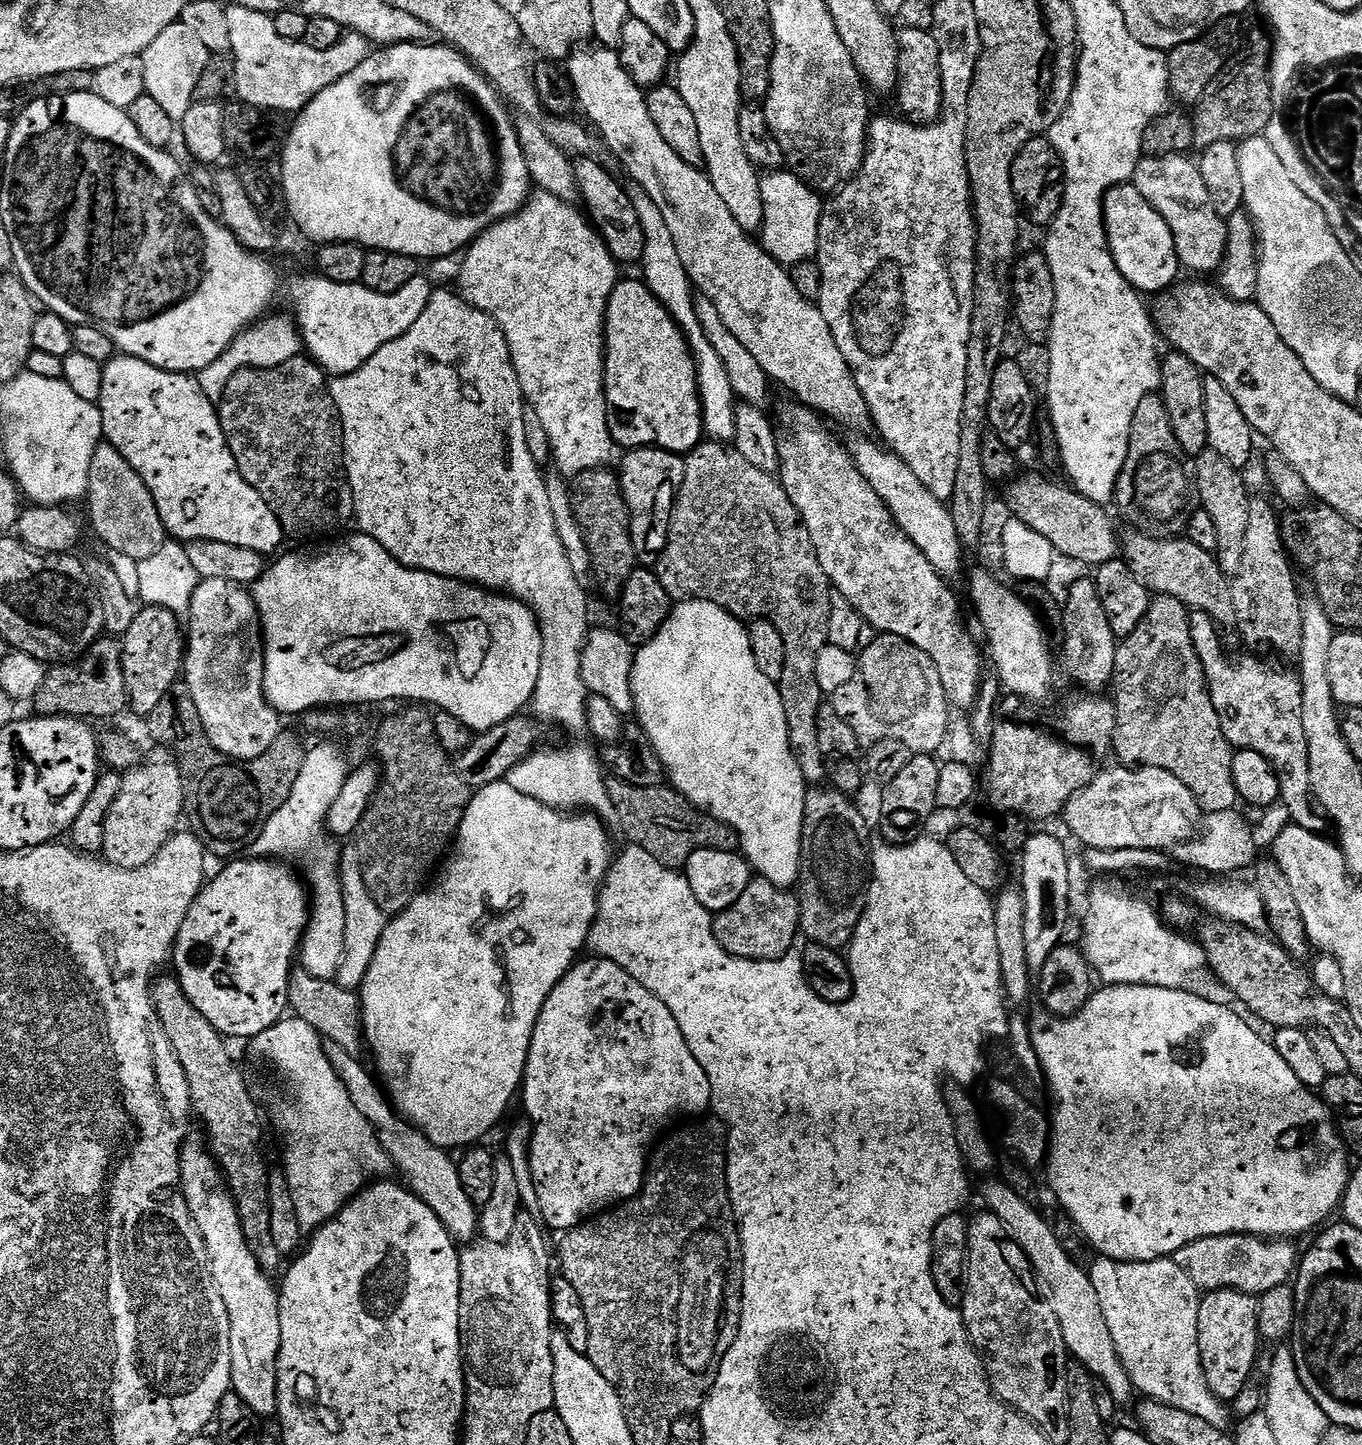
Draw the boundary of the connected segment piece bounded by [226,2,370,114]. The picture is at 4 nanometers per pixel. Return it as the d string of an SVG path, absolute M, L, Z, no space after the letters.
M239 2L228 8L226 22L230 25L230 56L236 65L235 95L261 110L273 108L276 112L298 114L326 86L334 86L338 78L358 70L370 55L370 41L356 32L345 31L330 50L314 50L303 42L282 38L271 19L254 18L252 11Z

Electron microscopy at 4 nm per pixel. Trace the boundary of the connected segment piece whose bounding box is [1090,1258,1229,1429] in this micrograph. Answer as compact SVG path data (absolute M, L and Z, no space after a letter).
M1103 1258L1097 1261L1090 1268L1094 1294L1098 1294L1106 1327L1110 1329L1110 1338L1114 1338L1114 1350L1118 1350L1122 1366L1126 1366L1126 1374L1130 1374L1133 1389L1141 1397L1169 1404L1174 1410L1186 1410L1186 1414L1194 1414L1194 1418L1202 1418L1202 1422L1210 1422L1210 1426L1227 1429L1229 1405L1210 1390L1202 1370L1198 1350L1198 1310L1202 1293L1190 1282L1190 1274L1172 1258L1154 1262L1118 1262Z

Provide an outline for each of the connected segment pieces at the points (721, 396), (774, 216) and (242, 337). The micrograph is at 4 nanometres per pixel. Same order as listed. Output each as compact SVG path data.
M629 187L627 194L638 214L638 222L642 222L644 235L642 279L658 298L658 302L662 302L662 306L672 315L672 321L684 333L692 360L696 363L696 388L700 392L704 436L712 442L731 442L734 438L734 414L738 397L730 386L730 374L726 374L726 366L722 366L722 358L718 358L714 346L710 346L710 342L706 342L706 334L702 334L702 326L698 322L696 313L697 297L694 295L692 280L686 274L686 266L682 266L682 257L678 254L678 246L674 246L670 226L666 226L666 218L662 218L662 210L654 206L654 202L646 195L643 188Z
M788 170L767 173L760 181L760 193L763 200L760 242L764 251L785 266L815 259L819 253L818 230L824 205L821 195Z
M269 315L253 324L252 327L244 329L237 336L236 341L218 359L210 362L210 366L201 370L198 379L206 398L218 402L224 396L226 382L230 382L230 378L234 378L234 374L238 374L238 370L282 366L282 362L290 362L290 358L301 355L302 341L295 319L291 315L271 316Z

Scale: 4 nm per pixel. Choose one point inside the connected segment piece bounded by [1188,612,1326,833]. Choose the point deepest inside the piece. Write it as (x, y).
(1259, 708)

